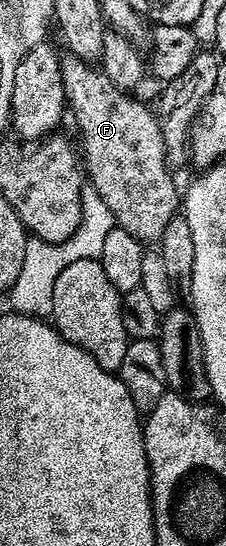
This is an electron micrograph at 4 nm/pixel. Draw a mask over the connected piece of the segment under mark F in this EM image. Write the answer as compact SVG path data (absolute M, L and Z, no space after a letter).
M68 54L61 59L60 69L66 108L77 118L78 144L82 149L82 168L87 183L110 208L119 228L126 230L141 245L155 245L162 238L162 230L166 230L166 222L178 212L178 192L176 196L176 184L166 162L157 113L153 109L151 112L142 101L135 100L135 95L116 86L95 63Z

